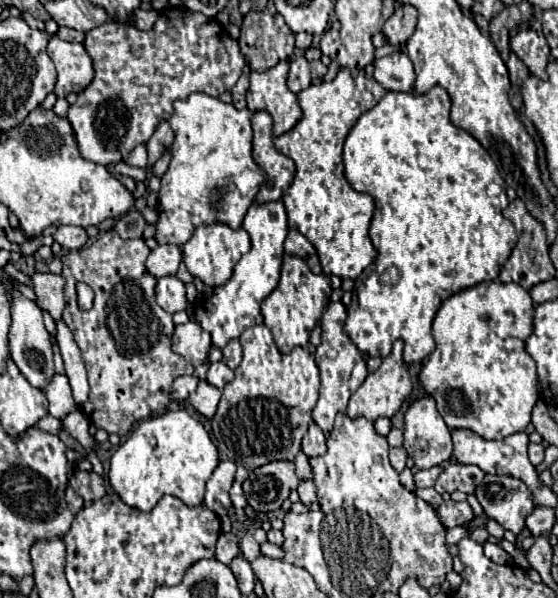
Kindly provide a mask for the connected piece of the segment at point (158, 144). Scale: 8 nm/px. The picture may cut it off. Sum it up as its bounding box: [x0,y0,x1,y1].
[146,121,174,165]

